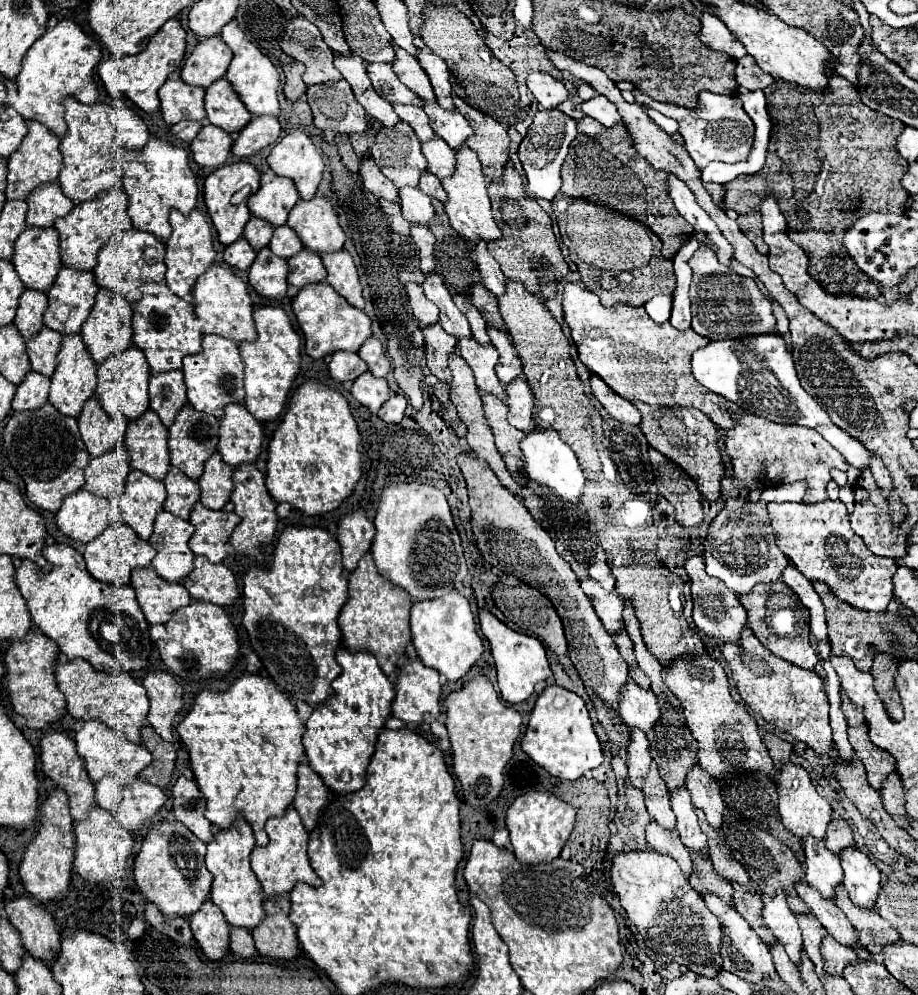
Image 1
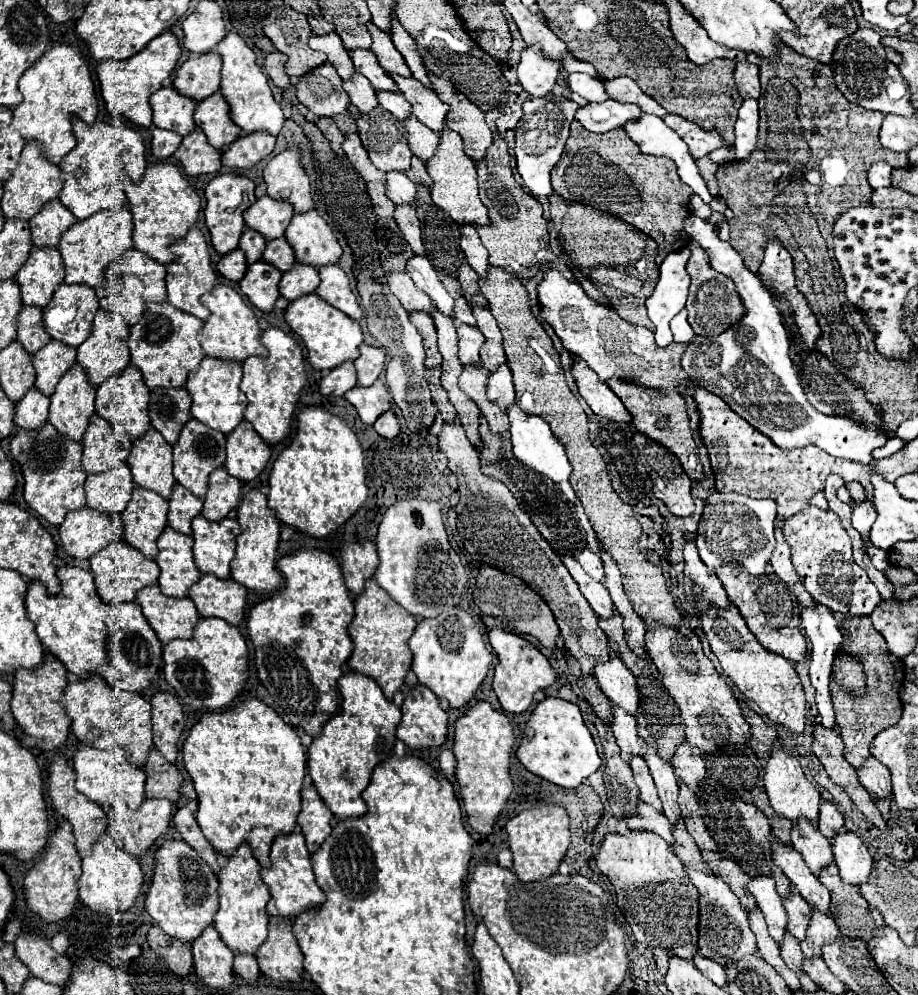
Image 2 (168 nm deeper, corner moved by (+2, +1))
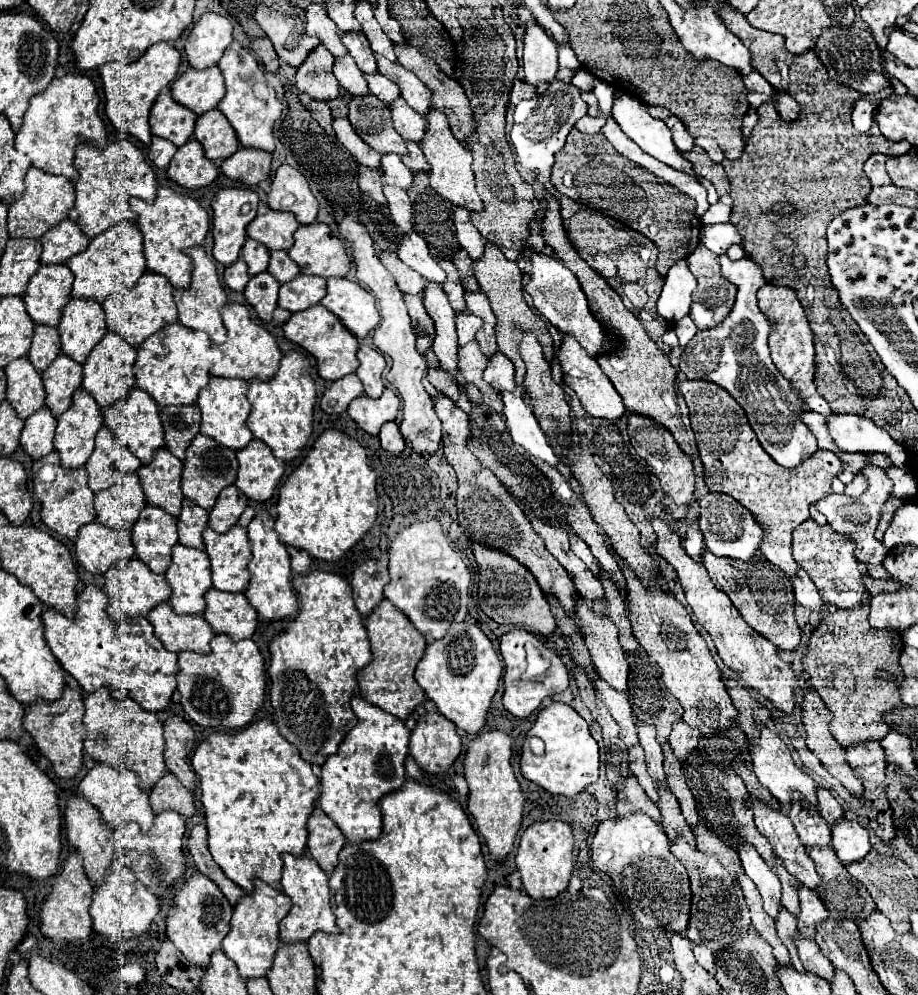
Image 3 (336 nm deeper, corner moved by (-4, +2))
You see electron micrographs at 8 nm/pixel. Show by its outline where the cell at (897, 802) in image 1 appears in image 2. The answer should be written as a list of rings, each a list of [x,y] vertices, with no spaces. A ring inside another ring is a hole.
[[[868,758],[858,770],[860,784],[874,796],[874,798],[888,798],[892,794],[890,790],[890,770],[878,762],[876,758]]]

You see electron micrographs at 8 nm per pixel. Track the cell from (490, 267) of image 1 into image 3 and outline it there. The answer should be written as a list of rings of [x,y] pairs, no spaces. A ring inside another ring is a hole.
[[[456,207],[454,209],[454,225],[456,225],[456,237],[460,241],[460,245],[468,251],[468,255],[478,261],[484,255],[484,247],[486,241],[480,235],[480,231],[470,223],[470,211]]]

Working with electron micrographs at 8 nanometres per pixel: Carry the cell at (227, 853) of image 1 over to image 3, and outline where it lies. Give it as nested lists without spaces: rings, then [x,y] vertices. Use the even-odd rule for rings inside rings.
[[[254,877],[254,891],[242,895],[234,905],[230,919],[230,933],[222,941],[224,953],[238,965],[238,973],[242,979],[250,977],[266,977],[274,953],[278,949],[278,921],[288,913],[290,897],[282,895],[274,887],[266,885],[262,879]]]

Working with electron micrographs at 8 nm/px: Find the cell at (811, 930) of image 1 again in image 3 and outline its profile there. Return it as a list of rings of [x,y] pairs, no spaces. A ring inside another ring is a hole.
[[[776,865],[776,875],[782,883],[782,905],[794,915],[798,917],[800,913],[800,899],[798,899],[798,881],[786,871],[784,865]]]

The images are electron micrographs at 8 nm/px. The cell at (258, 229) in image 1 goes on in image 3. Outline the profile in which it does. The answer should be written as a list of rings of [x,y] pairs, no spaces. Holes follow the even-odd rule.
[[[246,239],[244,247],[242,247],[242,257],[248,263],[250,275],[258,275],[268,269],[268,249],[254,239]]]

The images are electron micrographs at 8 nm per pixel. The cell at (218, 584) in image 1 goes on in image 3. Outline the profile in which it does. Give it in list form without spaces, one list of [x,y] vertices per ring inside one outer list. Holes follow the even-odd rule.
[[[210,589],[206,595],[204,619],[214,633],[226,633],[234,641],[252,637],[258,623],[258,613],[244,593],[226,593]]]

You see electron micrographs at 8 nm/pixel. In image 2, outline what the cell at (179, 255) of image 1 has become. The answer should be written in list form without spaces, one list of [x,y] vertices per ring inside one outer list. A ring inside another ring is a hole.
[[[194,226],[184,240],[174,242],[172,244],[172,252],[176,254],[176,260],[172,262],[172,266],[166,266],[166,286],[168,286],[168,302],[172,306],[176,306],[182,312],[188,312],[196,318],[200,318],[202,322],[206,322],[210,318],[206,306],[202,306],[200,296],[204,296],[208,290],[212,290],[212,286],[216,286],[216,274],[210,266],[210,254],[208,254],[208,244],[206,238],[202,236],[202,232]]]

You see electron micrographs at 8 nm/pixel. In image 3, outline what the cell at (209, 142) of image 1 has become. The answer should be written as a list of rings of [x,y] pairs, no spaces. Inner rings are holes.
[[[190,139],[186,145],[178,147],[176,157],[168,165],[168,177],[182,187],[198,189],[218,177],[218,167],[204,155],[202,143]]]

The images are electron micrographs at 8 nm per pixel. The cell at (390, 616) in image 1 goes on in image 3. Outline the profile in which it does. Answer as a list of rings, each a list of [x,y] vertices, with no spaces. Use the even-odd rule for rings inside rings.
[[[382,599],[370,617],[366,617],[366,631],[372,649],[372,661],[358,671],[358,687],[364,699],[372,705],[394,713],[400,719],[406,719],[424,699],[424,689],[416,683],[414,671],[426,649],[424,635],[414,629],[402,611],[398,611],[388,599]]]

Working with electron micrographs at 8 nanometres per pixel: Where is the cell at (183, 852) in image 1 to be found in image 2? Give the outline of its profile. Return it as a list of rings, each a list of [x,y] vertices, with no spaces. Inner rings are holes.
[[[166,840],[156,852],[152,884],[146,894],[146,912],[162,930],[186,944],[192,944],[204,928],[214,922],[218,906],[218,880],[208,864],[182,840]]]

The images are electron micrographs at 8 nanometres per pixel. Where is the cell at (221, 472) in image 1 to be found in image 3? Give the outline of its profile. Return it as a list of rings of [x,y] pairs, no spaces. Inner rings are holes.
[[[236,485],[224,487],[214,507],[210,509],[208,527],[212,527],[218,533],[224,533],[230,525],[238,523],[238,517],[242,515],[246,505],[248,505],[248,497]]]

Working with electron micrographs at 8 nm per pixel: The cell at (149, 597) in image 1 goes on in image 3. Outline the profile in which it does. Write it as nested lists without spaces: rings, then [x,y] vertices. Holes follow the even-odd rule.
[[[160,603],[148,613],[148,621],[168,651],[210,651],[210,639],[214,637],[214,631],[202,615],[180,615],[168,603]]]

